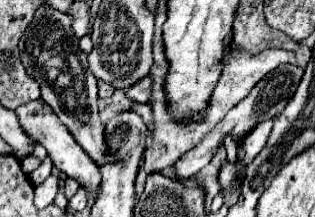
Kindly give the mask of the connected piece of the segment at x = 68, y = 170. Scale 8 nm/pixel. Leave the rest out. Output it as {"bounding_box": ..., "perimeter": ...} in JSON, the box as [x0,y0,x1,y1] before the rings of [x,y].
{"bounding_box":[16,101,100,199],"perimeter":[[[32,101],[32,103],[24,103],[20,105],[20,109],[16,109],[16,115],[20,119],[20,125],[24,127],[26,133],[30,133],[32,137],[36,137],[36,141],[48,151],[48,157],[52,159],[52,165],[64,173],[66,177],[76,179],[84,189],[90,189],[94,199],[100,193],[100,171],[98,165],[84,153],[84,149],[70,137],[68,129],[62,125],[62,121],[52,113],[52,109],[48,109],[48,105],[40,103],[40,101]]]}

